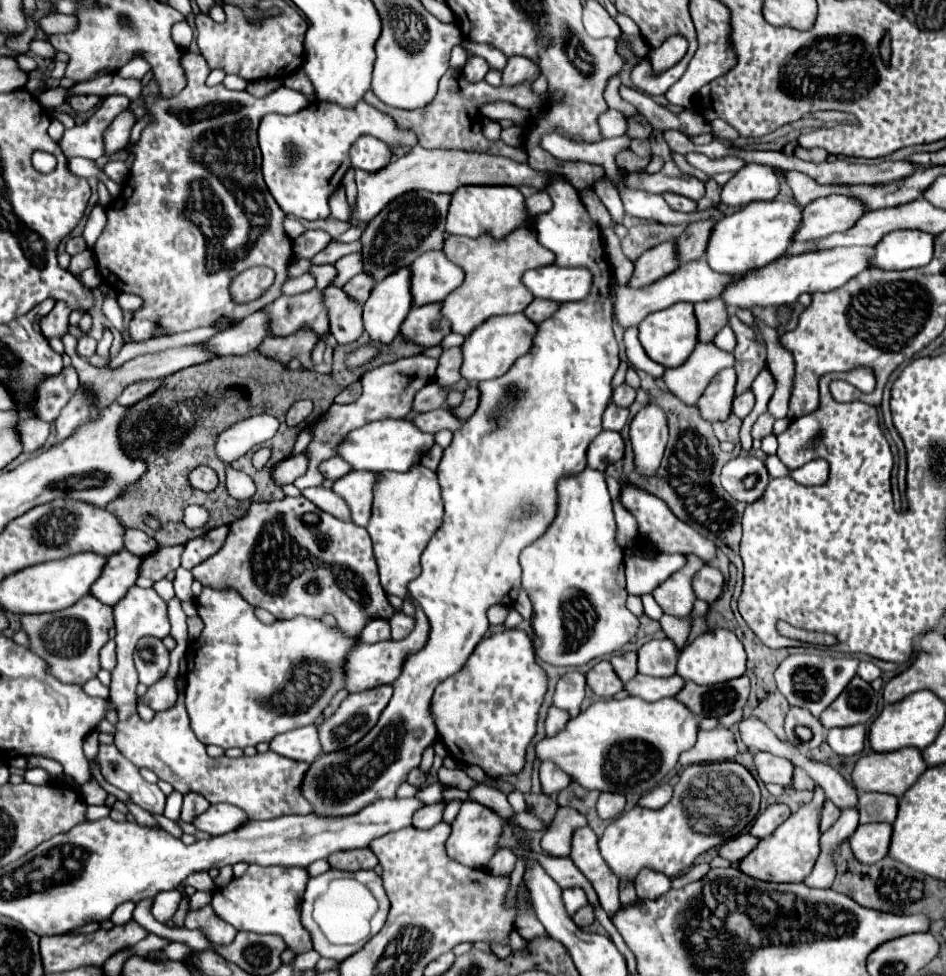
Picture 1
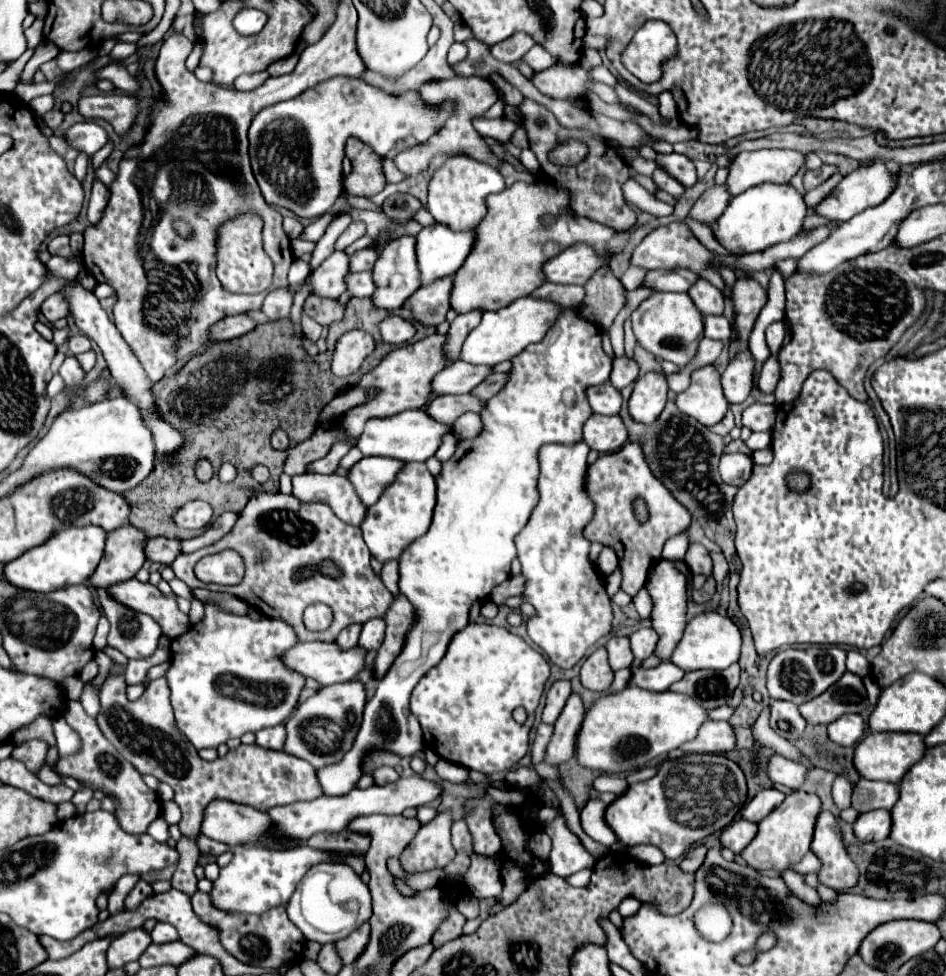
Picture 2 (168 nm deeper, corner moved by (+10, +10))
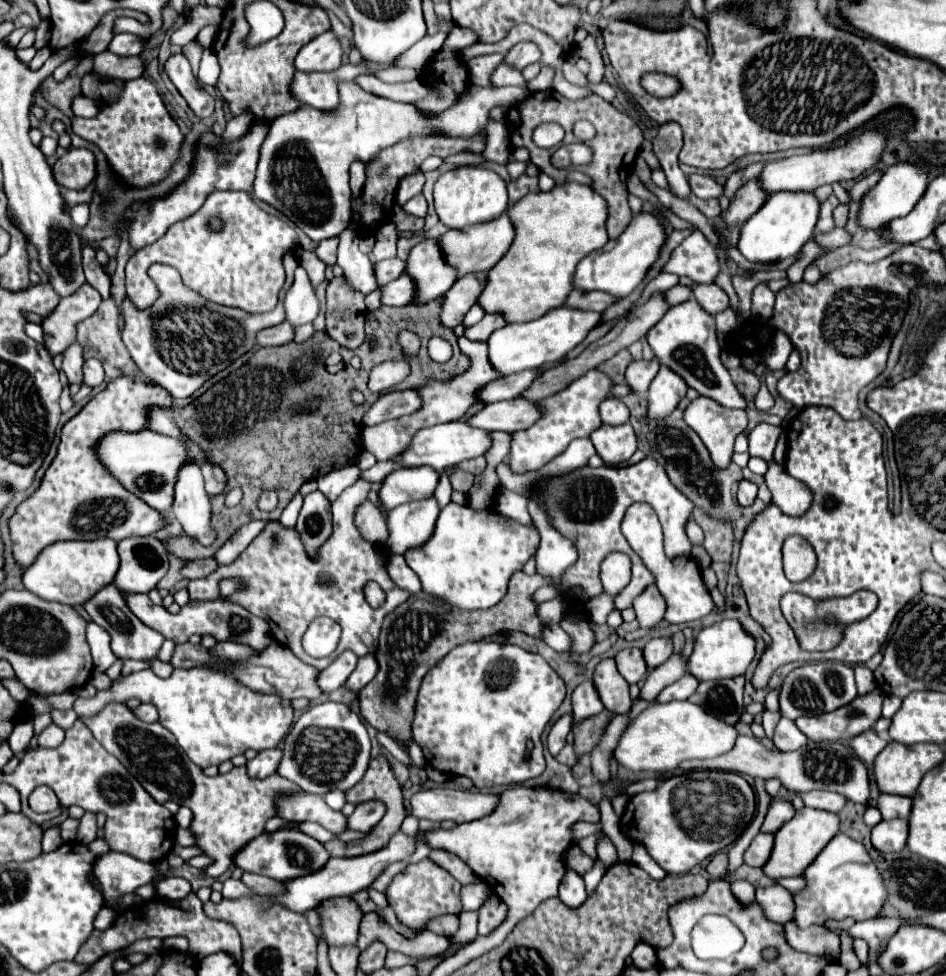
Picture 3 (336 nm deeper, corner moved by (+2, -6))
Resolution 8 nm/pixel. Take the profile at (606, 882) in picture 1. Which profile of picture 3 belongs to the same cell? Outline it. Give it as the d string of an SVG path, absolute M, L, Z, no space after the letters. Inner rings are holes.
M566 870L566 876L559 886L558 898L568 906L568 908L578 908L586 902L588 894L584 888L582 876L578 876L574 870Z

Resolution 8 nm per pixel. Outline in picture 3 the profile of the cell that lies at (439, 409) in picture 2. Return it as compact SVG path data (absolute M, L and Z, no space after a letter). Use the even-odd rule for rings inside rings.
M512 398L482 406L476 414L468 418L472 426L478 428L530 428L542 416L538 402L526 398Z

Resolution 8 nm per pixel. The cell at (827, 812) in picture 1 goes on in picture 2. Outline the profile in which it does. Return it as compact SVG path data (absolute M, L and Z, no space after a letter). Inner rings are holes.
M820 810L816 818L812 852L822 860L822 870L818 872L818 880L822 884L834 888L836 892L842 892L856 884L856 864L846 856L846 850L842 846L840 822L828 810Z

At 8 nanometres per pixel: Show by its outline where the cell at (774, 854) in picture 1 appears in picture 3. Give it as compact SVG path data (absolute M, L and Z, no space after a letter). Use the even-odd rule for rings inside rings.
M802 808L794 814L792 820L788 820L778 832L774 840L774 850L764 866L766 876L772 880L786 878L786 876L802 876L804 868L820 854L820 850L838 834L838 814L834 812L824 812L824 810L814 810L814 808Z

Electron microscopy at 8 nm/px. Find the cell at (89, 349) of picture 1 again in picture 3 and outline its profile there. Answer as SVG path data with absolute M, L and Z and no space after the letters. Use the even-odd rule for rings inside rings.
M92 358L86 360L84 362L84 382L82 384L90 386L90 388L96 388L96 386L102 384L102 380L104 380L104 370L102 370L100 360L92 360Z

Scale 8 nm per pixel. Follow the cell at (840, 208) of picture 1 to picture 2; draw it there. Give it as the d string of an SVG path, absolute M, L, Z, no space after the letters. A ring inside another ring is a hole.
M872 162L872 164L860 166L852 174L844 176L842 182L822 202L818 202L816 206L812 206L812 214L828 218L828 220L836 220L836 222L850 220L852 216L860 214L862 210L866 210L870 206L882 204L890 196L890 192L896 188L896 184L898 184L896 172L890 170L884 162Z

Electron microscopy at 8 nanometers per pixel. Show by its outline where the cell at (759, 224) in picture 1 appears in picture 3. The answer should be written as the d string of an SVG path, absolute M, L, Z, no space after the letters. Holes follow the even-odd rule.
M774 192L768 196L764 206L742 224L738 250L758 264L770 264L798 254L814 232L820 214L820 200L814 192Z

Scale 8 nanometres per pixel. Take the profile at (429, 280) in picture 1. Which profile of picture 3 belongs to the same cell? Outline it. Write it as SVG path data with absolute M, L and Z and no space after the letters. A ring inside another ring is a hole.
M504 212L496 220L488 220L482 224L474 224L462 230L450 230L440 238L440 246L444 256L448 258L448 264L458 270L458 276L464 276L468 272L488 272L510 248L514 240L514 226Z

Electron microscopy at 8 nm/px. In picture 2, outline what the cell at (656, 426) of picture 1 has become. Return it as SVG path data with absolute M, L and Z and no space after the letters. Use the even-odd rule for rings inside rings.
M648 372L646 376L638 378L634 384L632 396L628 400L628 412L632 420L644 426L654 424L660 412L664 410L666 392L668 392L668 384L664 376Z

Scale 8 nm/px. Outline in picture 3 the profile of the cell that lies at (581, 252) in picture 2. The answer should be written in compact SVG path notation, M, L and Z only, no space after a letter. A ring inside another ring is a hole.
M640 212L640 214L632 216L632 222L616 240L608 240L606 246L588 254L578 264L576 276L574 276L574 286L582 288L582 290L612 292L614 296L628 296L646 278L648 270L658 260L664 240L666 240L666 232L656 214Z

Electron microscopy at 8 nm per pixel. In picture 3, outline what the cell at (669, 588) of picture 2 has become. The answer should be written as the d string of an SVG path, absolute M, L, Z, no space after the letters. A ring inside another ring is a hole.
M676 654L670 656L668 662L664 662L664 666L658 666L648 674L648 678L640 690L640 700L654 702L666 686L674 684L684 674L684 670L686 668L684 668L684 662L680 660L680 656L676 656Z

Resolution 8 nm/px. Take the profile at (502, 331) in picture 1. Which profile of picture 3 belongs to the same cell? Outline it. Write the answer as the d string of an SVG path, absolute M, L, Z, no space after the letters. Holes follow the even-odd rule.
M560 306L560 308L550 310L546 316L538 320L508 324L496 330L488 338L492 366L504 376L508 376L512 372L522 372L528 368L538 368L542 364L552 364L564 358L570 350L574 350L588 336L588 332L600 324L600 318L602 314L598 312L586 312L586 310L576 310L570 306ZM546 358L552 358L552 360L546 360Z

